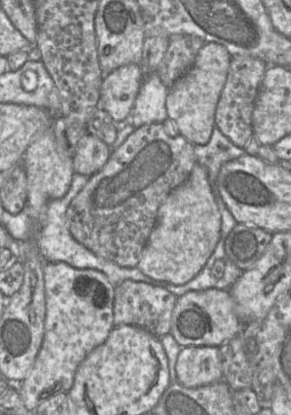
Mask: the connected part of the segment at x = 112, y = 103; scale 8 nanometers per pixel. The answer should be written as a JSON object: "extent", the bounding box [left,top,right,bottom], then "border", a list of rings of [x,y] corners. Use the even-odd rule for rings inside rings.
{"extent":[101,64,143,124],"border":[[[138,64],[122,66],[104,76],[101,85],[101,107],[116,124],[128,121],[143,82]]]}

